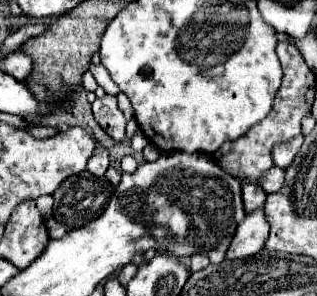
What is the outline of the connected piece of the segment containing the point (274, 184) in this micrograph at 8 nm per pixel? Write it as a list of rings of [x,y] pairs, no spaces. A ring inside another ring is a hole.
[[[270,169],[270,173],[266,173],[266,177],[262,177],[262,185],[266,189],[266,193],[276,193],[278,189],[282,189],[284,185],[284,171],[282,169]]]

